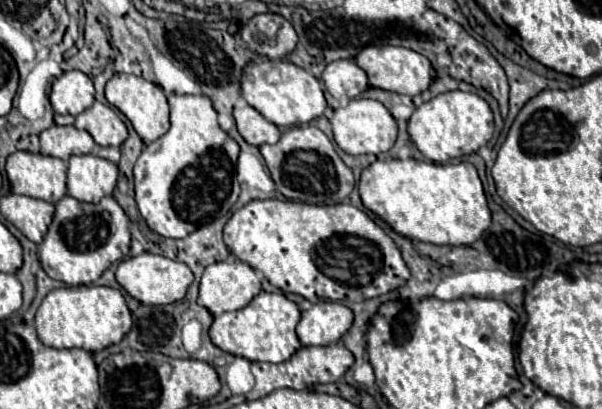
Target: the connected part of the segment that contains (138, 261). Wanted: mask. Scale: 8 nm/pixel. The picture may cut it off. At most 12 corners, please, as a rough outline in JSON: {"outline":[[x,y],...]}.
{"outline":[[142,253],[116,281],[144,305],[182,301],[194,275],[186,263]]}

